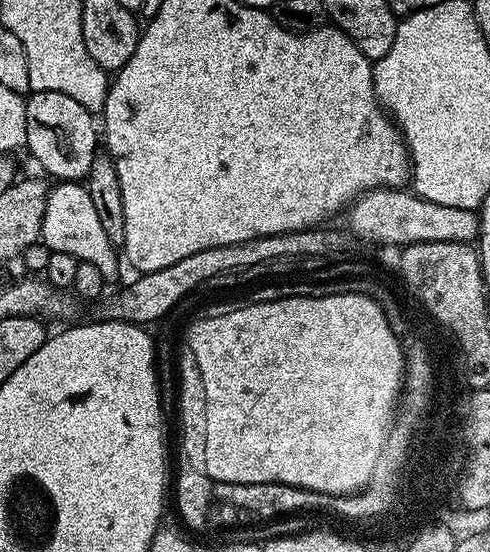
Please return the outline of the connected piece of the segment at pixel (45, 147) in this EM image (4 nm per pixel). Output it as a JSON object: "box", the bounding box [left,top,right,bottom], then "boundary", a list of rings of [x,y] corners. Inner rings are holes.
{"box":[24,88,99,182],"boundary":[[[38,88],[37,93],[28,94],[25,97],[25,144],[24,148],[41,164],[42,174],[50,173],[57,177],[58,182],[75,181],[84,182],[91,171],[91,163],[99,154],[99,125],[93,122],[94,114],[83,103],[71,99],[63,91],[51,91],[50,89]]]}

